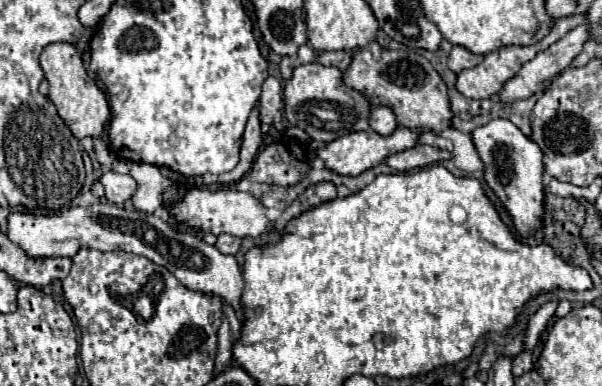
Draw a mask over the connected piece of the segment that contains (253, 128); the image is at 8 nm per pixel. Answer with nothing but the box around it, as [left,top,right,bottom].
[217,107,261,185]

